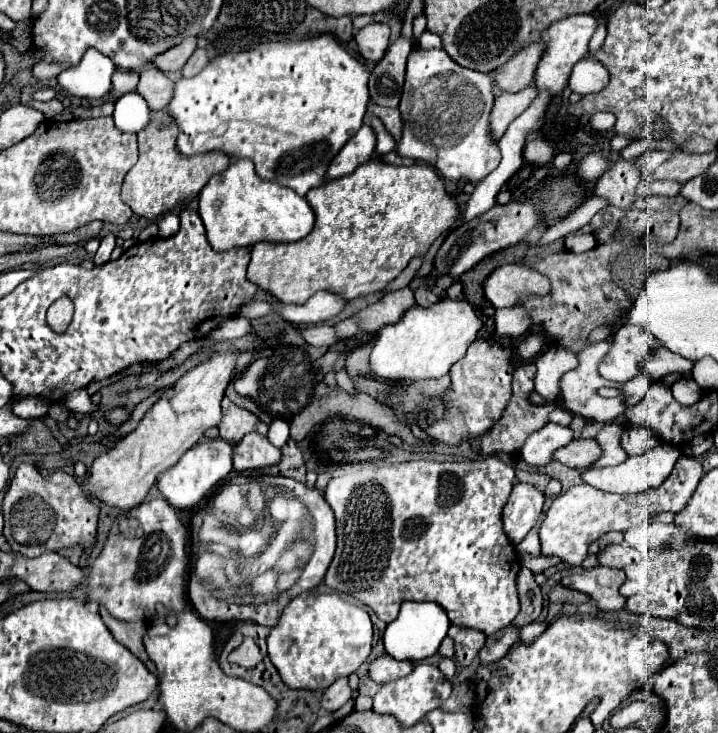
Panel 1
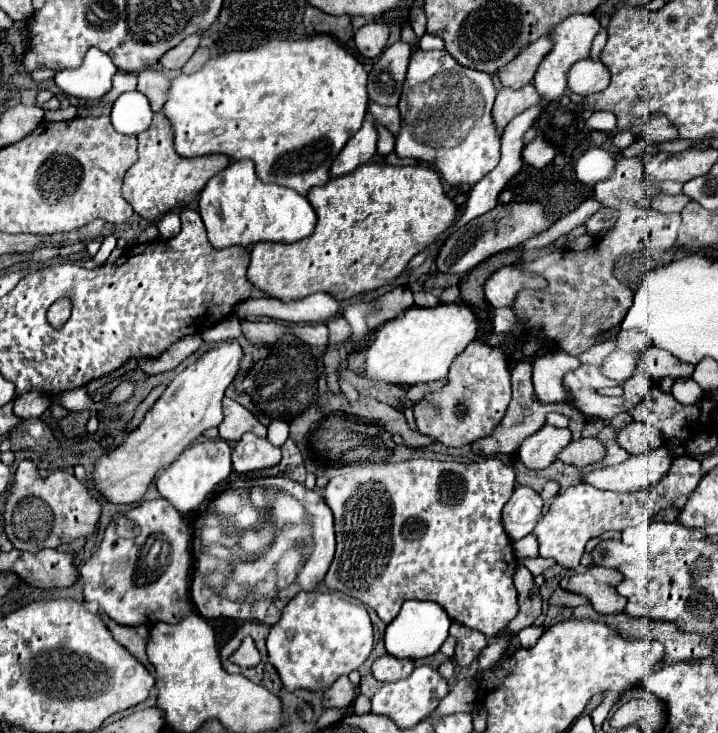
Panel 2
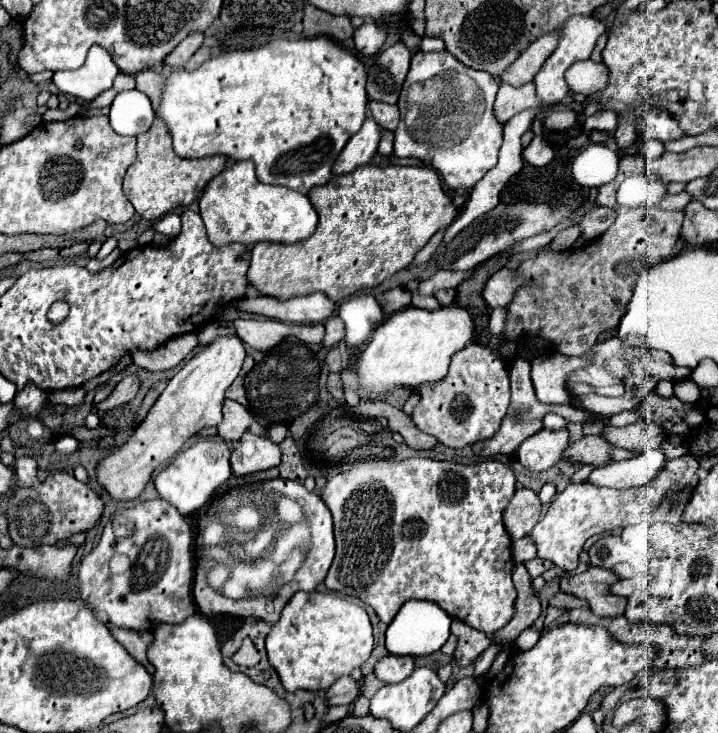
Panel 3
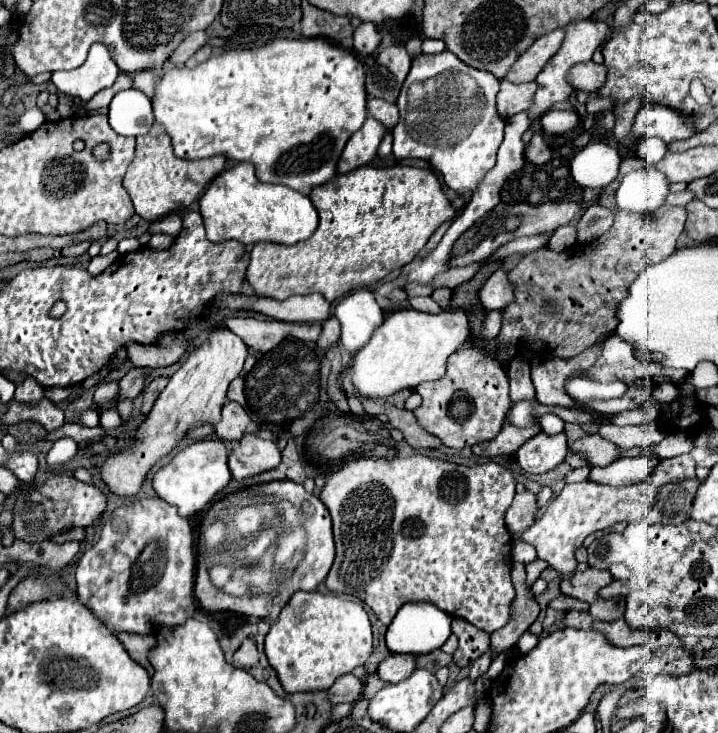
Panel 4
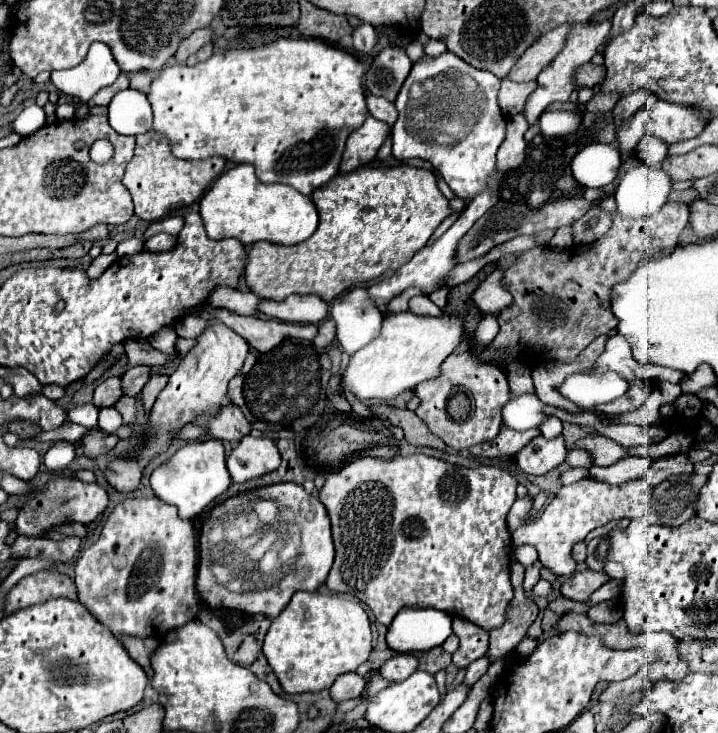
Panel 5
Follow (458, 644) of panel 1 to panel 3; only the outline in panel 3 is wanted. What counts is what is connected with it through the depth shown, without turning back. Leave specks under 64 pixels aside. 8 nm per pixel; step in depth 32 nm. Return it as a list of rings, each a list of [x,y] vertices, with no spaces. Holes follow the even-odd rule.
[[[460,620],[452,622],[450,632],[454,636],[458,636],[458,646],[456,646],[456,652],[454,652],[454,660],[460,666],[472,664],[490,646],[490,640],[486,638],[484,632],[478,632],[476,628],[470,628],[468,624],[464,624]]]

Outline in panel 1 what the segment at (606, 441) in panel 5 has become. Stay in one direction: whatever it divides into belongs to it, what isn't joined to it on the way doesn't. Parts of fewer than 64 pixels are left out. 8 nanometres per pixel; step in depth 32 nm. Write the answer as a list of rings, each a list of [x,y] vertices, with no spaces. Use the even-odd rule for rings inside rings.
[[[584,438],[572,440],[564,448],[558,448],[556,452],[566,452],[566,458],[574,458],[574,468],[576,470],[584,470],[584,468],[592,466],[602,454],[596,440],[584,440]]]

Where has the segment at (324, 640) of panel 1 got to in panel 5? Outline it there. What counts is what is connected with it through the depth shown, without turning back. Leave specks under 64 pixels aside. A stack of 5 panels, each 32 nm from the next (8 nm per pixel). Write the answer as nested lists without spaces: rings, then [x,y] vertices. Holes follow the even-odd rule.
[[[296,592],[288,606],[272,622],[264,654],[278,676],[280,686],[288,694],[320,692],[346,672],[354,672],[372,652],[372,632],[368,614],[362,604],[346,600],[338,594]]]

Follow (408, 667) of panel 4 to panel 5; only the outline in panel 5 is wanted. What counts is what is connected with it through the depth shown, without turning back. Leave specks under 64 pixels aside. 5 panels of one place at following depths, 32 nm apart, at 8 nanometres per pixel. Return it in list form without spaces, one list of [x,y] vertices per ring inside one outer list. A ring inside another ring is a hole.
[[[394,654],[378,668],[378,674],[388,682],[400,682],[406,680],[416,668],[418,668],[418,660],[414,654]]]

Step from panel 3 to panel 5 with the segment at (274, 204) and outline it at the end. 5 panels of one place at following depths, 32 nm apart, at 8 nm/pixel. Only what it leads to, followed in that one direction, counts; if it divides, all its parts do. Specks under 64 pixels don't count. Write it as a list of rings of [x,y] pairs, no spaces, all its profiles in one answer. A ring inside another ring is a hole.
[[[238,164],[218,176],[200,200],[200,216],[208,238],[236,238],[242,244],[266,240],[292,246],[308,240],[318,226],[318,210],[310,196],[304,196],[286,184],[262,184],[254,174],[252,164]]]

